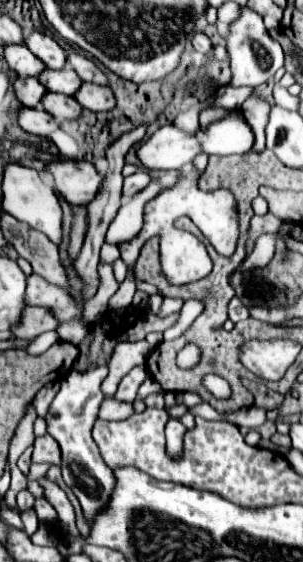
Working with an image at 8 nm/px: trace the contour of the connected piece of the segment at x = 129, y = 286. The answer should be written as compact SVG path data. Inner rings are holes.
M128 270L126 280L120 284L118 292L108 300L108 310L120 310L120 308L128 308L132 302L132 296L136 292L136 278L134 272Z

